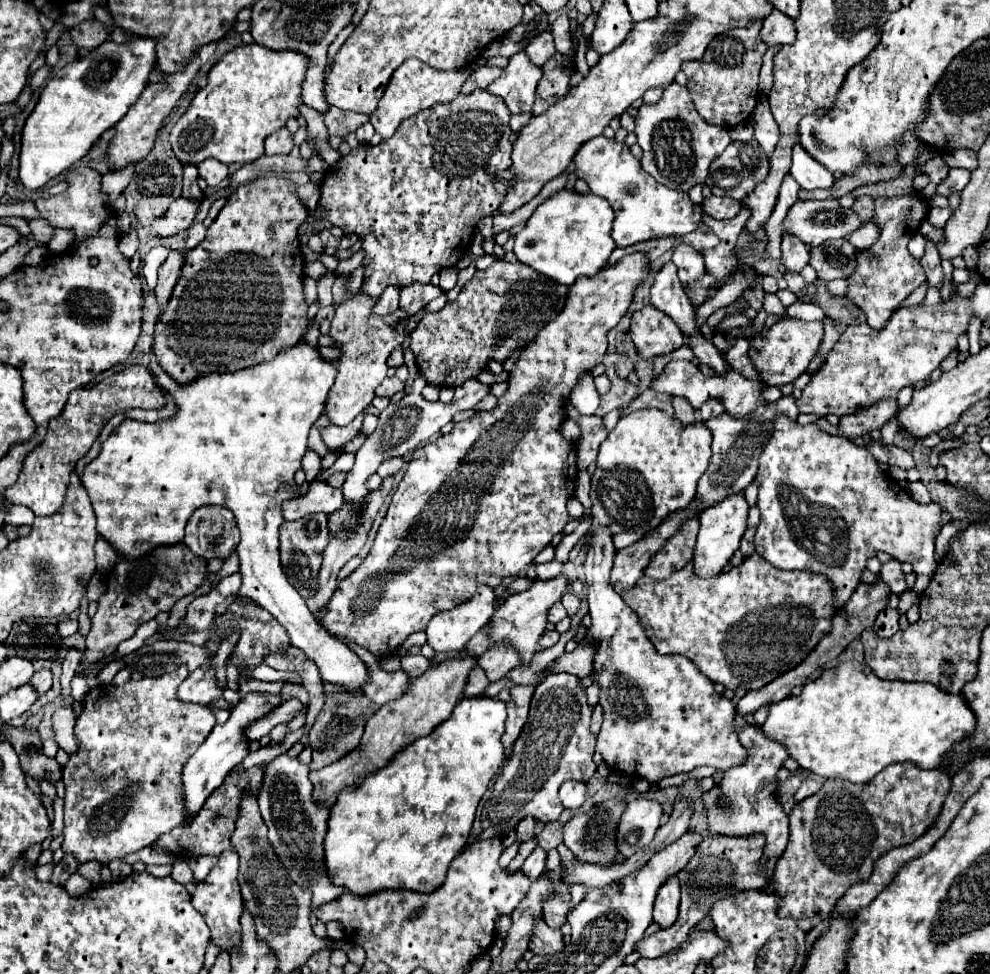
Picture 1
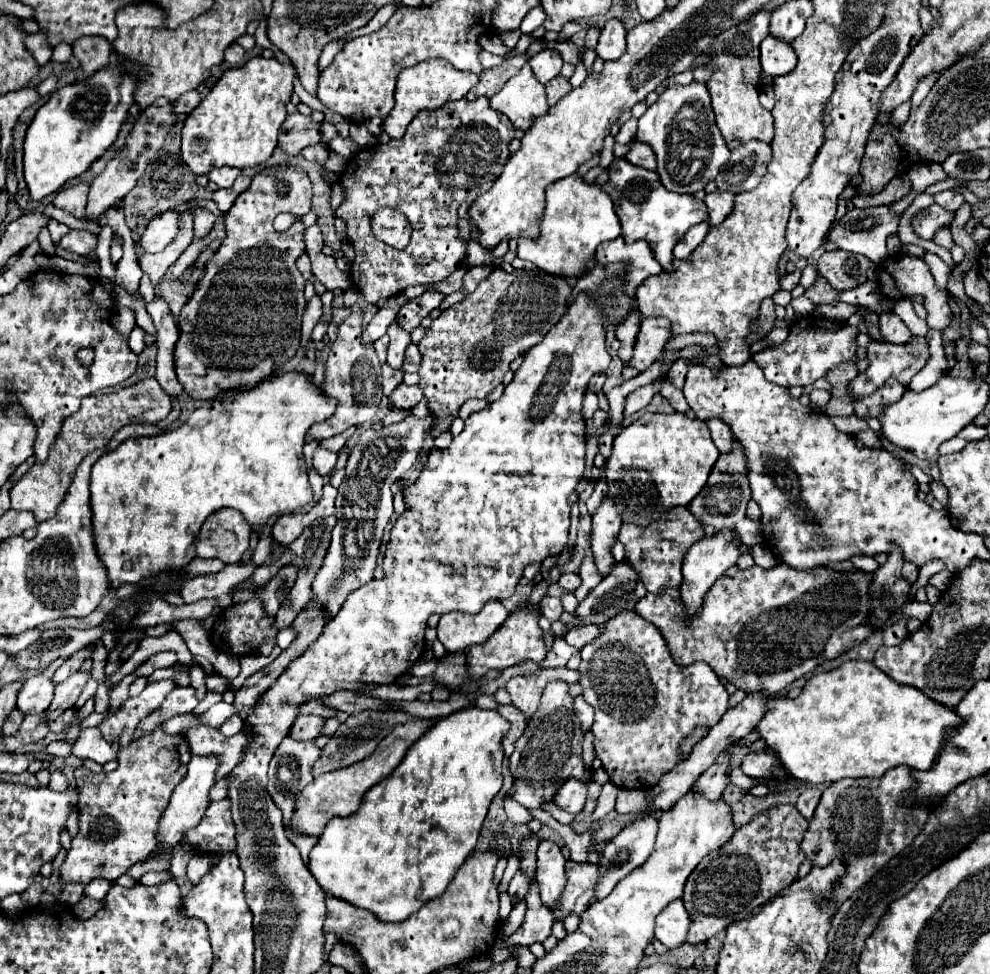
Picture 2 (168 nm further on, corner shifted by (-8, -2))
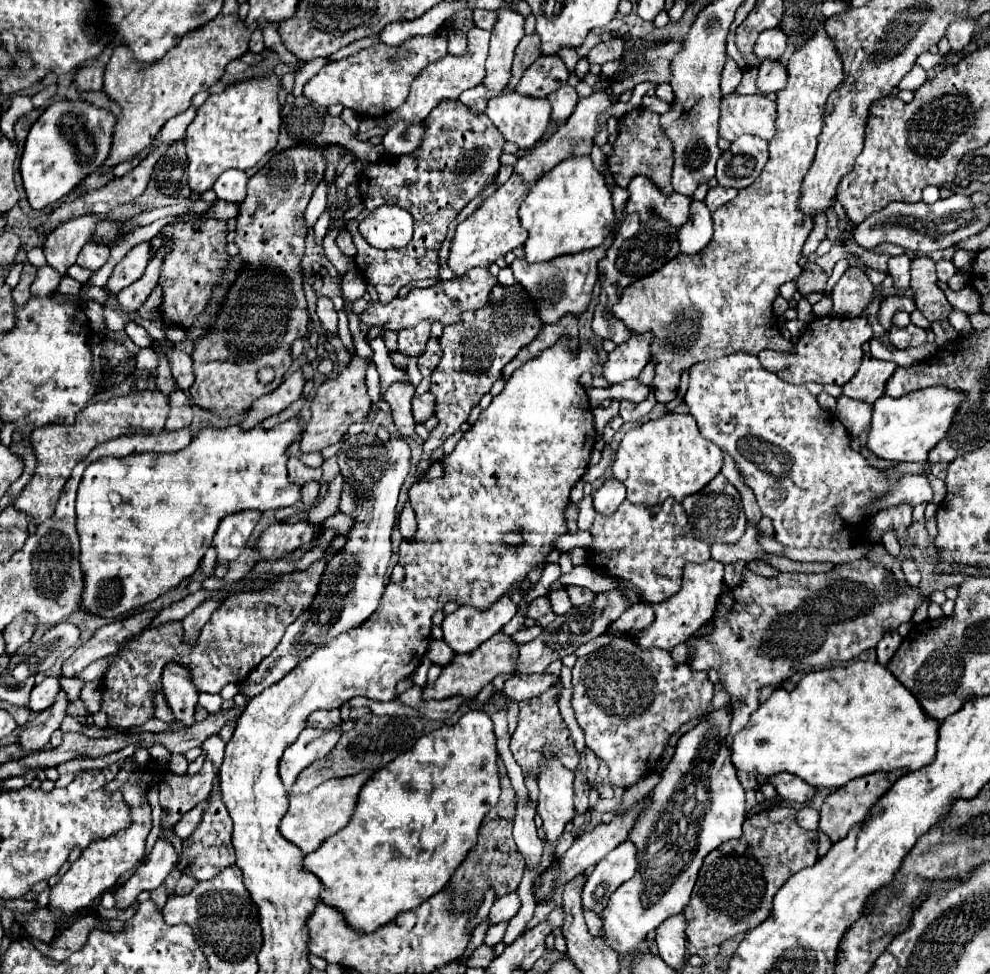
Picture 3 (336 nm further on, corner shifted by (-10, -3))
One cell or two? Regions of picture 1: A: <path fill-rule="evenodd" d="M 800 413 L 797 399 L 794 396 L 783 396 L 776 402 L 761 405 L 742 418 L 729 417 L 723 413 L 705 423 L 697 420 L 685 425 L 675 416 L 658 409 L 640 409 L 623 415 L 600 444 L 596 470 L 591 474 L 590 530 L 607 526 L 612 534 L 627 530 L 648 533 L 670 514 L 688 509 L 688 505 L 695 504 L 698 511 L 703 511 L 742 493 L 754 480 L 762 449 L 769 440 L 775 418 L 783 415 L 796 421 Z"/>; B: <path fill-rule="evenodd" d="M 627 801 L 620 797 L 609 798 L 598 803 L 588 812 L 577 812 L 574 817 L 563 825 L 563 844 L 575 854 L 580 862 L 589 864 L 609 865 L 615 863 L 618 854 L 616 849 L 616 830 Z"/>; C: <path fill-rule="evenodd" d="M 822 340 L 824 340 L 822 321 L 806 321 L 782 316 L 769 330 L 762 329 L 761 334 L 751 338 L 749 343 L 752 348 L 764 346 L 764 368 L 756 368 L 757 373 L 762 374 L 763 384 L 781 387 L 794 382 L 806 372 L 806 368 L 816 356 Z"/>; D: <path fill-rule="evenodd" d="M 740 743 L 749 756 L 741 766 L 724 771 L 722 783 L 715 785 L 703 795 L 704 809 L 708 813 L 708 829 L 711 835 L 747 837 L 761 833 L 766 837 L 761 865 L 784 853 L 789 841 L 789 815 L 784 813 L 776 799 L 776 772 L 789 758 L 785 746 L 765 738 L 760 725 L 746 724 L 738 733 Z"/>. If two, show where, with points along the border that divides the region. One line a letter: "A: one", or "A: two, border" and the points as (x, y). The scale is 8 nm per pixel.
A: two, border (705, 423), (712, 438), (710, 456), (707, 468), (697, 481), (693, 503)
B: one
C: one
D: one

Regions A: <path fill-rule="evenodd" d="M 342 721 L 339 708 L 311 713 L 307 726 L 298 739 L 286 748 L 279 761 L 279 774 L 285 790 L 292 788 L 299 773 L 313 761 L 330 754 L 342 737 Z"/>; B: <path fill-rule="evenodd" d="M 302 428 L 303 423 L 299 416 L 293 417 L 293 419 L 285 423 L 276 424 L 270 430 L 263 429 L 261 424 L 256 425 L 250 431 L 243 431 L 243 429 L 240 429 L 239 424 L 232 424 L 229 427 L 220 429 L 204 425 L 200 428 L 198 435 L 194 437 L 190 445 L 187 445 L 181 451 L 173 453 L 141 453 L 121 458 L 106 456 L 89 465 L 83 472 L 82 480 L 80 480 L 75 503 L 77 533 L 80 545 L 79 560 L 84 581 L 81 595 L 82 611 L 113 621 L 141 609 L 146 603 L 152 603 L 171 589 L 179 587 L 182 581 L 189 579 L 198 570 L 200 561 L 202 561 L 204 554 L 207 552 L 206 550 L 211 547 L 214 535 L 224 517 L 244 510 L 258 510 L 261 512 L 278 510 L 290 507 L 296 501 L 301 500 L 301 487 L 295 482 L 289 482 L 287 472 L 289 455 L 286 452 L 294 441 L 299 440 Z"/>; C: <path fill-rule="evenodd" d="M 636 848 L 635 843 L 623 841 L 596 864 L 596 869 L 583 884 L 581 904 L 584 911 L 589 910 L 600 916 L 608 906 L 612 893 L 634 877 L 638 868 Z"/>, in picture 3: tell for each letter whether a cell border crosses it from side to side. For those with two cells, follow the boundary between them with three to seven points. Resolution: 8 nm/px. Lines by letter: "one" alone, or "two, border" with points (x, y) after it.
A: two, border (339, 724), (325, 728), (307, 726)
B: one
C: one

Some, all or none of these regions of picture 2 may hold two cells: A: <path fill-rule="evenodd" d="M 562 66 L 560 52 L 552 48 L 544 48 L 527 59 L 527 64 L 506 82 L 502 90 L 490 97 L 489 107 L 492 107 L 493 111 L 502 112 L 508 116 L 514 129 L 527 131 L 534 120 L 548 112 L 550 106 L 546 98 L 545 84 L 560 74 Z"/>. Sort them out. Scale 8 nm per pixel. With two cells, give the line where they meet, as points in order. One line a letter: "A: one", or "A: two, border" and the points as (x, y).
A: two, border (527, 63), (531, 68), (531, 72), (544, 84)

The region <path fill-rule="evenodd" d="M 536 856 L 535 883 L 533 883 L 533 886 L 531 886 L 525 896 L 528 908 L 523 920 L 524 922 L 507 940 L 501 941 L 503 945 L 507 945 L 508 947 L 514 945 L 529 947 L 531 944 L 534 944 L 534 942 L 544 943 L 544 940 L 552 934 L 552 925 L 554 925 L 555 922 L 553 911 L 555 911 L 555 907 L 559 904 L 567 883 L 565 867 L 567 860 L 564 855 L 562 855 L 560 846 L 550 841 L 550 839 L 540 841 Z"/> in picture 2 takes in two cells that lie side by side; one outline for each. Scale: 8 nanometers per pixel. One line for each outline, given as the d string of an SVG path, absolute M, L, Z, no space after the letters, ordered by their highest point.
M550 839L540 841L537 849L537 866L534 873L535 883L544 907L555 911L567 883L566 859L560 846Z
M533 883L528 890L525 900L528 908L524 922L507 940L501 941L503 945L529 947L534 942L544 943L544 940L552 934L555 916L553 911L542 904L537 883Z

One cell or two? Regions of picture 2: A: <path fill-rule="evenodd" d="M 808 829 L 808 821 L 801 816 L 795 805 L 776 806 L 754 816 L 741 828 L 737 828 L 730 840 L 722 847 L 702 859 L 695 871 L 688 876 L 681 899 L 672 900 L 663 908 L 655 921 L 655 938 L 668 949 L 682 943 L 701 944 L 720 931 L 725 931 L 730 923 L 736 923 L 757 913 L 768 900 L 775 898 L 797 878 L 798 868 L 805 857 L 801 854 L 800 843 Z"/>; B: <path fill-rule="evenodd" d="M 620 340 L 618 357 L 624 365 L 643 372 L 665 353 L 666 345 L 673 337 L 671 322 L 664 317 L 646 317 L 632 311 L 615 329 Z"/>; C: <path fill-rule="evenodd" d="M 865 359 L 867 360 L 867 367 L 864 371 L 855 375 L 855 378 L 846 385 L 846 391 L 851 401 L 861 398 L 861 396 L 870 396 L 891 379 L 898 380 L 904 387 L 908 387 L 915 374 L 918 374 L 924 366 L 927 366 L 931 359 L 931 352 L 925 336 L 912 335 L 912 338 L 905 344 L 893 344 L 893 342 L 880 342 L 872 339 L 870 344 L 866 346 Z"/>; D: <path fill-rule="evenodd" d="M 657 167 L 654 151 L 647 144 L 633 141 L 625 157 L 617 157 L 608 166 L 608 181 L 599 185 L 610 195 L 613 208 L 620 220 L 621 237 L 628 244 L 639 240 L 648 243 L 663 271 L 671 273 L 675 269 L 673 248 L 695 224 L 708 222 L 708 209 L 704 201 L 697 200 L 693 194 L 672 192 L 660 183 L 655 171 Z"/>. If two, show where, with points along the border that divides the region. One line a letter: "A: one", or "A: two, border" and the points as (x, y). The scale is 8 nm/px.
A: two, border (682, 899), (689, 918), (685, 937), (686, 941)
B: two, border (641, 317), (635, 341), (629, 364)
C: one
D: two, border (624, 158), (635, 165), (654, 171)

